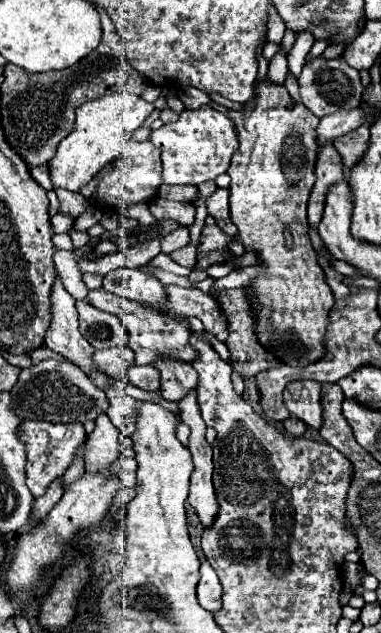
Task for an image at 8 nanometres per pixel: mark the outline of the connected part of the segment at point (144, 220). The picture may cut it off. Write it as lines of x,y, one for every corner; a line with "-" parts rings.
138,203
137,205
133,205
133,207
129,207
125,213
119,213
119,211
117,211
117,213
137,219
140,226
147,227
147,225
153,225
153,223
157,223
157,220
151,214
149,205
147,203

